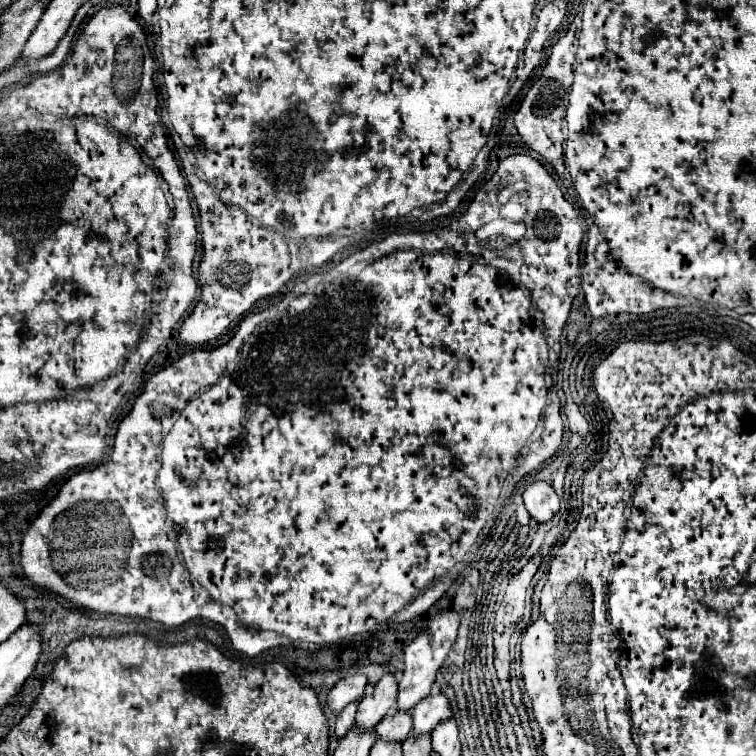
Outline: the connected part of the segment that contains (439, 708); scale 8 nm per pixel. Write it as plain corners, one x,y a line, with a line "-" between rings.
443,692
431,694
423,698
417,708
413,708
413,732
425,734
433,732
433,728
451,716
451,702

